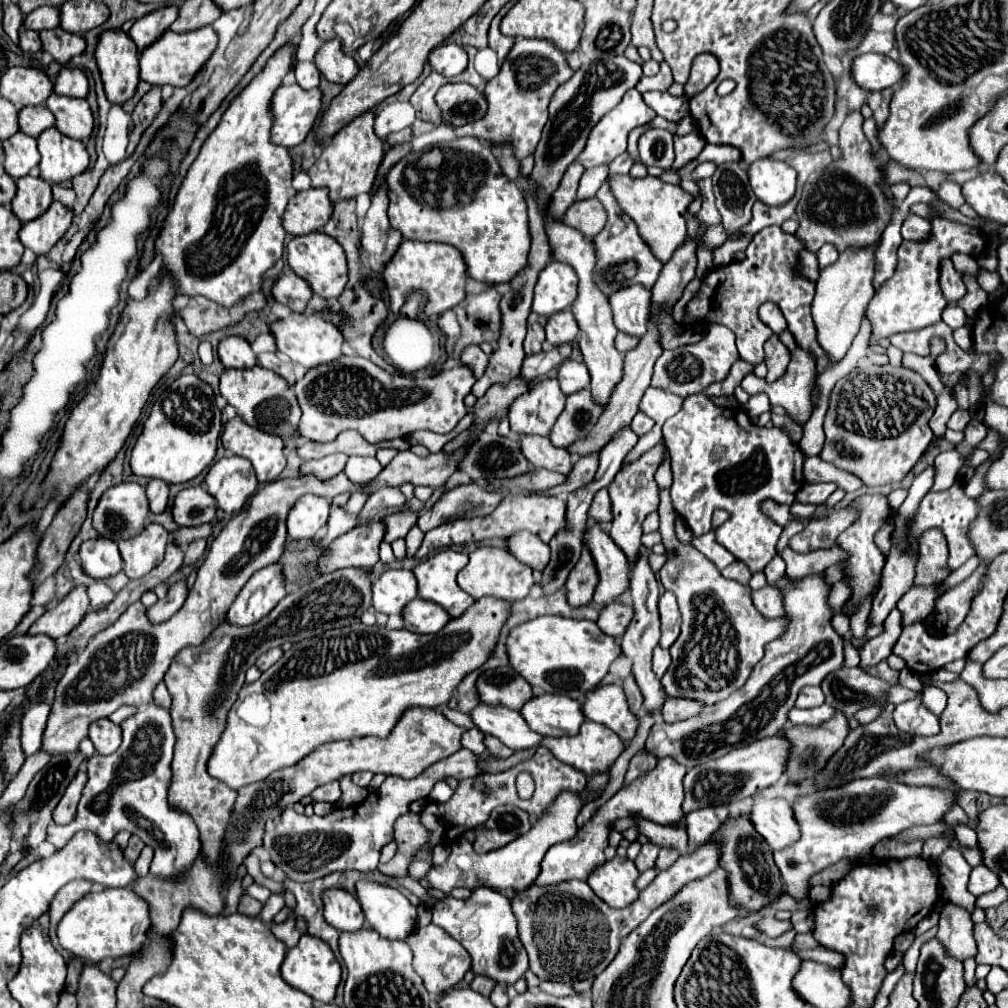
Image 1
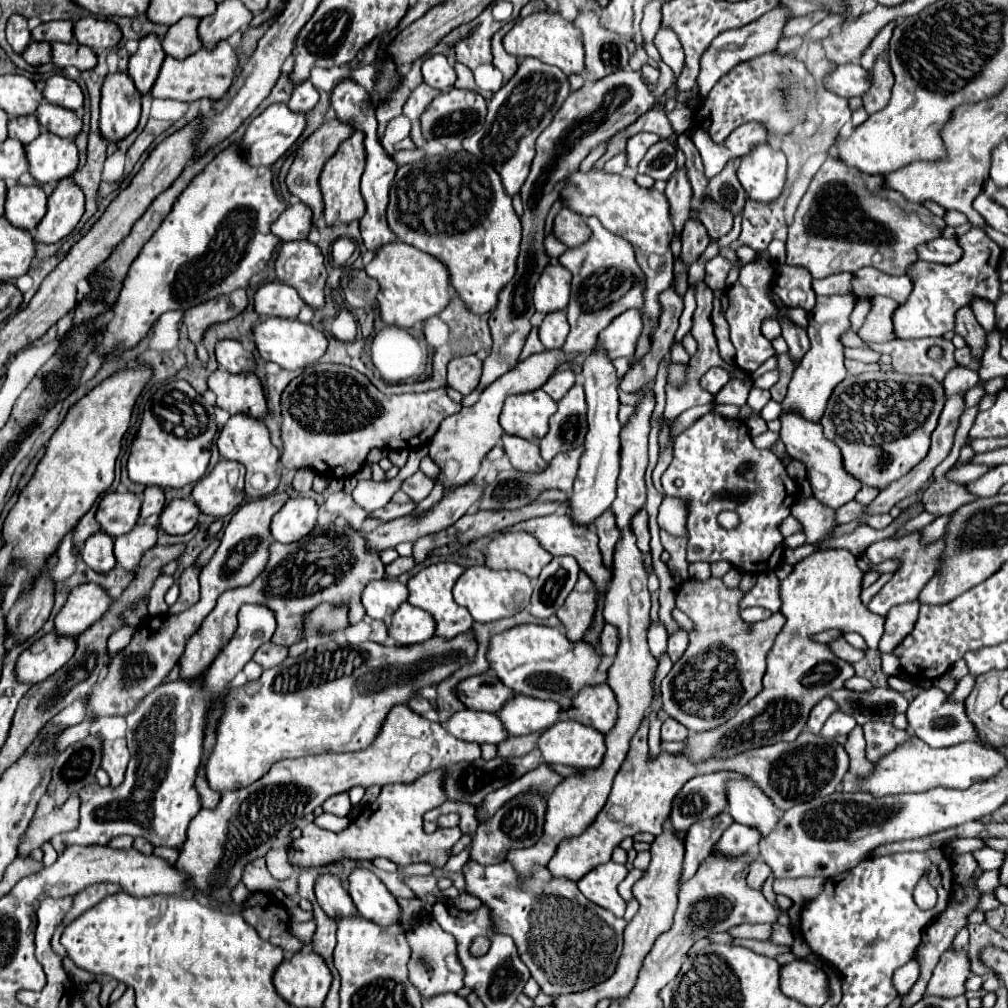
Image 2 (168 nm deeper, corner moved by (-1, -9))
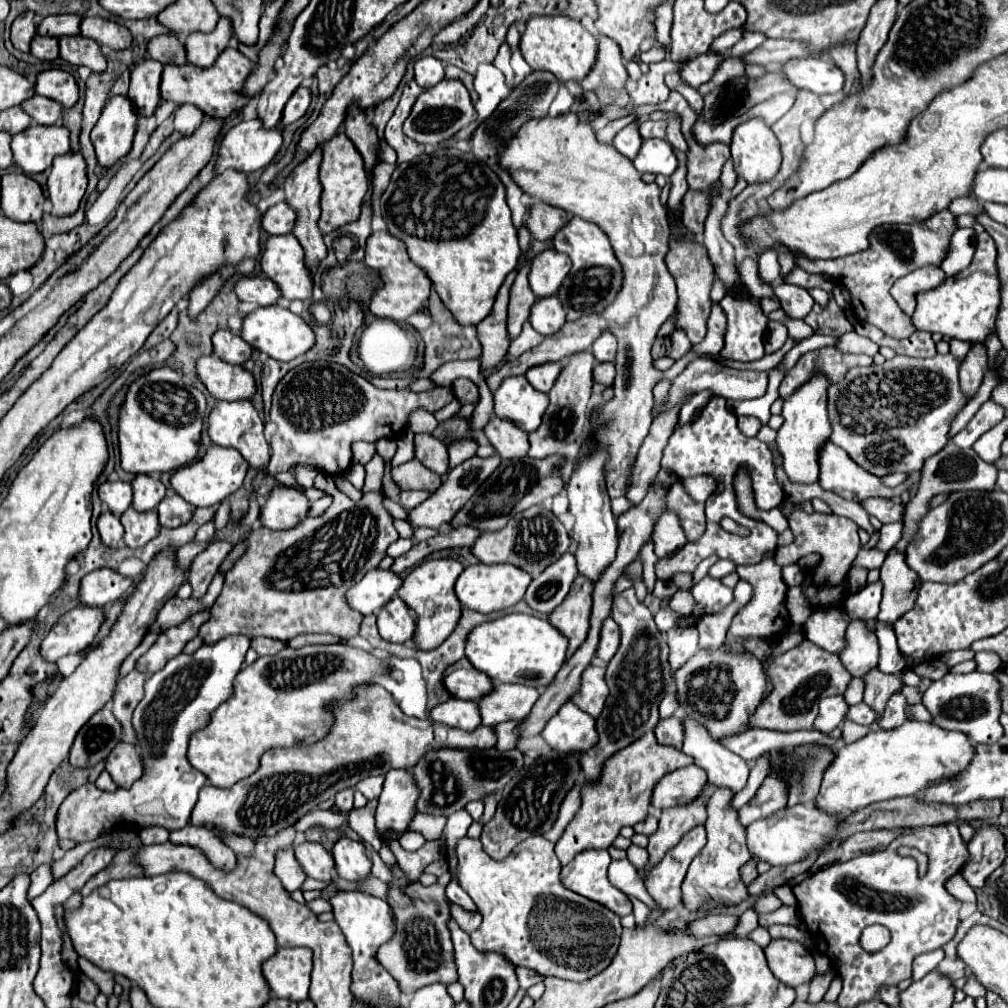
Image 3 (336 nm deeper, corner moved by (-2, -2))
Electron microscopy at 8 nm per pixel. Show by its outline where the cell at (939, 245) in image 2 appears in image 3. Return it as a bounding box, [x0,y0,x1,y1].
[941,228,973,276]

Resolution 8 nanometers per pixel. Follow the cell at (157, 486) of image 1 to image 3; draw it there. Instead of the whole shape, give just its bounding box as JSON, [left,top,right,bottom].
[131,474,167,510]

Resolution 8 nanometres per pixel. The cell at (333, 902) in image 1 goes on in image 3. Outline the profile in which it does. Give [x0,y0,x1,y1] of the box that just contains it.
[295,842,335,882]

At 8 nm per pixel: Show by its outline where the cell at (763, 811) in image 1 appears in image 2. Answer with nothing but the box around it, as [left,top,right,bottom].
[726,779,780,835]

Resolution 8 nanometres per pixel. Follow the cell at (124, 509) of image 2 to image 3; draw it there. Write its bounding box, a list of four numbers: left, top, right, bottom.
[99,480,133,516]

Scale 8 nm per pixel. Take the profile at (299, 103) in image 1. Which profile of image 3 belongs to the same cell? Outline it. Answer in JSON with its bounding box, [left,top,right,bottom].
[215,118,283,174]

